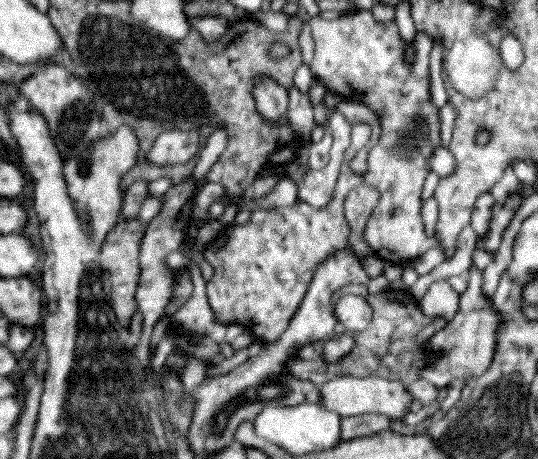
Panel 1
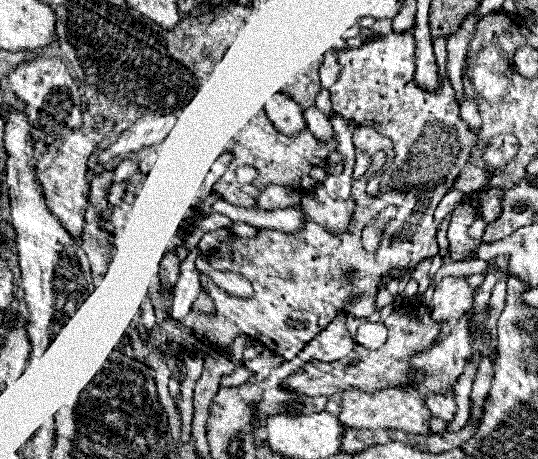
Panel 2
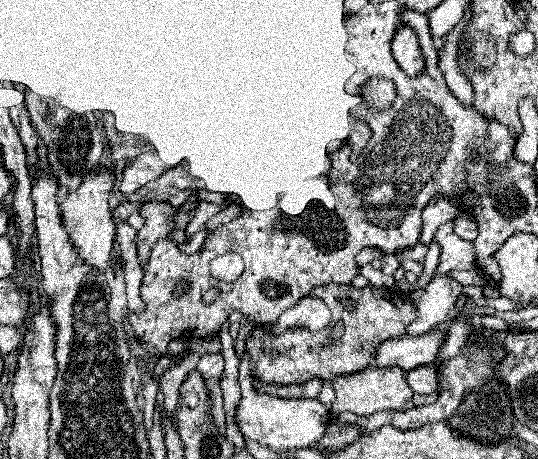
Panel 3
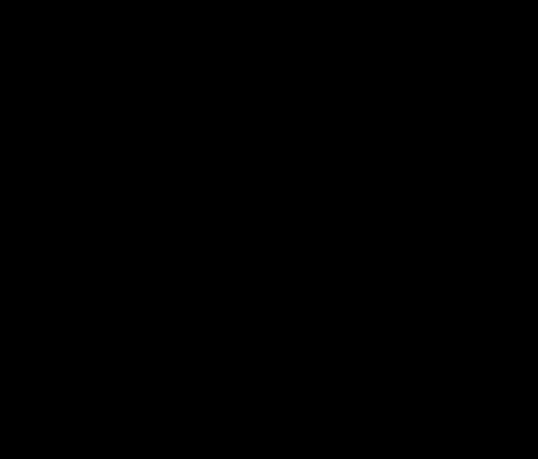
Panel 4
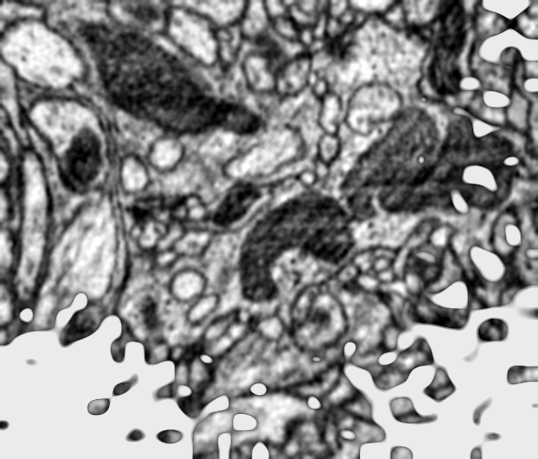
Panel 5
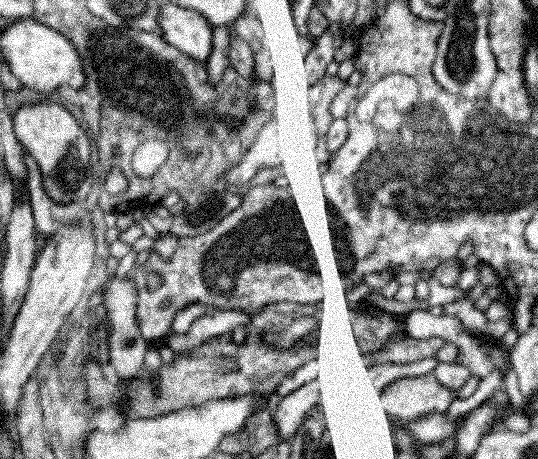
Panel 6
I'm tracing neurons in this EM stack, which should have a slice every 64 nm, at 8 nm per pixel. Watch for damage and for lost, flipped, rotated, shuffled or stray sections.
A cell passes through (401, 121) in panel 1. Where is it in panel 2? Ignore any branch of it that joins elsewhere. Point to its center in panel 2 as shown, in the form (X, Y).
(305, 284)

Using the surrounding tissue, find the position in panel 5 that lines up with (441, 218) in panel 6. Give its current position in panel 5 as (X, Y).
(417, 211)

